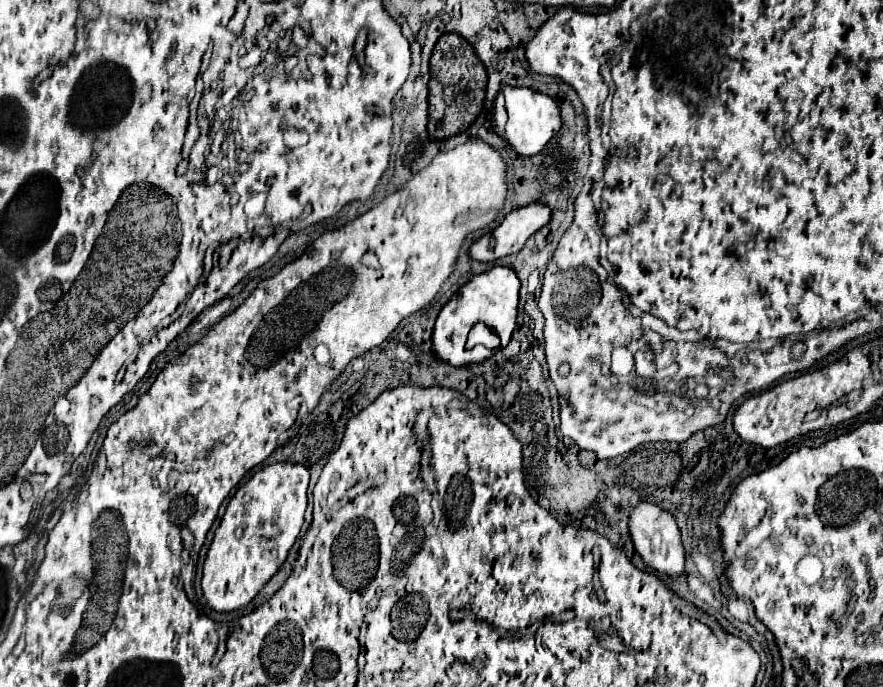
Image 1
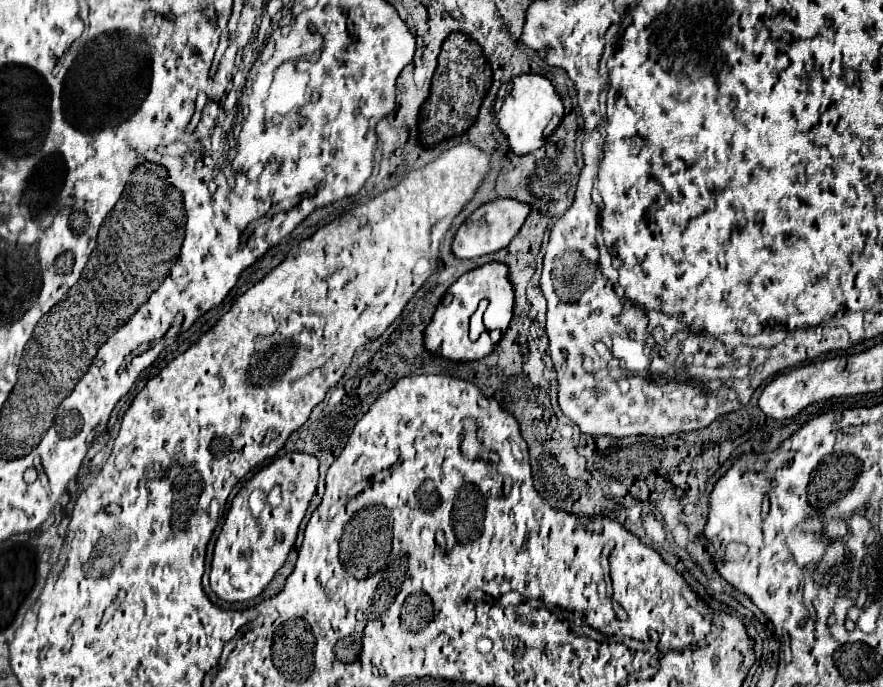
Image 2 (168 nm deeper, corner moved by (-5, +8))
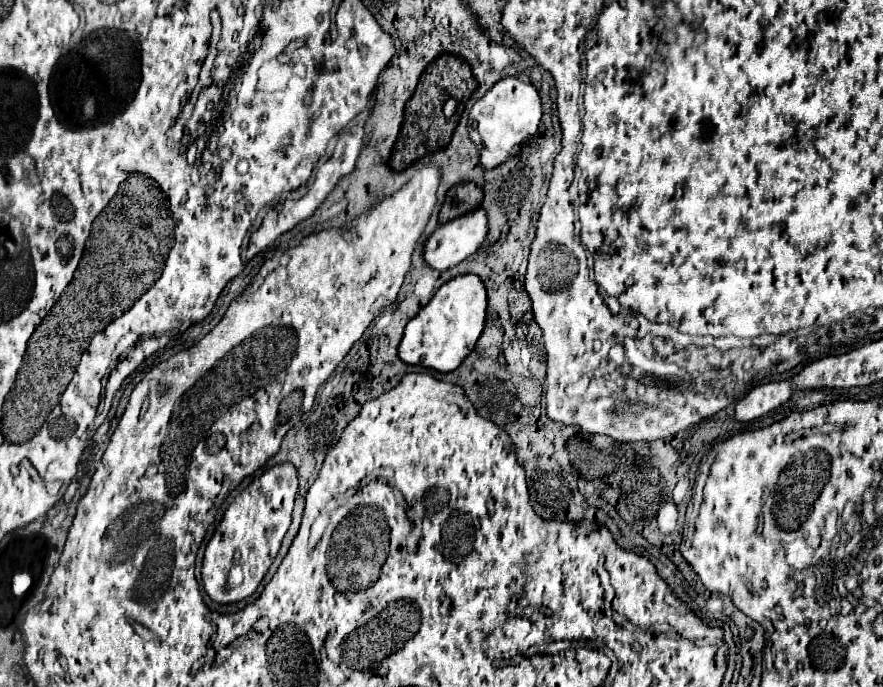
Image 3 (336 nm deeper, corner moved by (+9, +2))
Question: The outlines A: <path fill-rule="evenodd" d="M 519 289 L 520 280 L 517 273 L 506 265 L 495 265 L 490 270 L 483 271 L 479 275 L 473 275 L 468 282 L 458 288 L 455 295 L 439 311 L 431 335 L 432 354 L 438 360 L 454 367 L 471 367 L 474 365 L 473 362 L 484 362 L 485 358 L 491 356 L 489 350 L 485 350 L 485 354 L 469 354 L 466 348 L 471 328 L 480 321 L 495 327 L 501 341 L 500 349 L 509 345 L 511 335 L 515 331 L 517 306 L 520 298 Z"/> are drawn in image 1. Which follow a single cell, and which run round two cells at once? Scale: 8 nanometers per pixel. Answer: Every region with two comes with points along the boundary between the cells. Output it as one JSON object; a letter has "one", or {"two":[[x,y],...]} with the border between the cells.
{"A":"one"}

